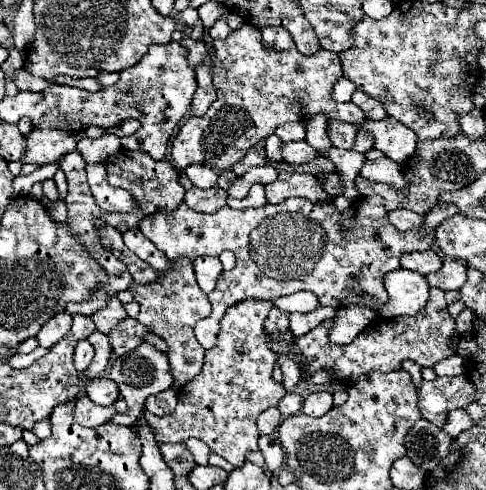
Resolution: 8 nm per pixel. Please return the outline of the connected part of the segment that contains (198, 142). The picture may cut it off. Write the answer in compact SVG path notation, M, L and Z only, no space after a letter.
M245 23L227 39L213 39L215 55L211 63L213 85L217 89L217 109L205 117L191 117L173 139L171 157L179 169L203 163L211 169L227 171L245 157L251 147L275 133L281 123L309 123L313 115L325 113L329 121L345 121L357 129L353 151L367 153L375 137L363 127L365 113L353 103L335 103L331 97L335 81L343 75L337 53L319 49L315 55L303 55L297 49L263 49L261 31Z

